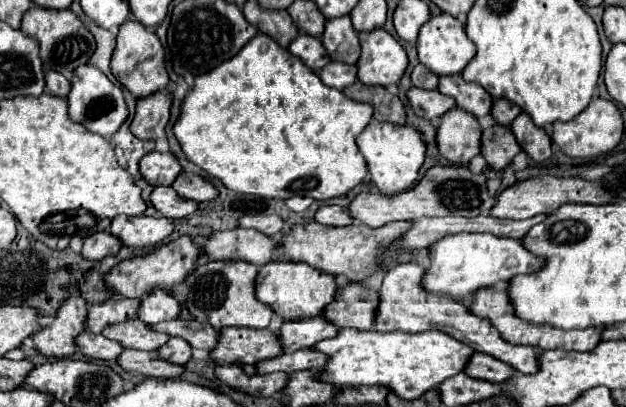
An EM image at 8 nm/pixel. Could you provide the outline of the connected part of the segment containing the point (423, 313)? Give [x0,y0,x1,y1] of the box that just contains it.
[374,263,538,373]

